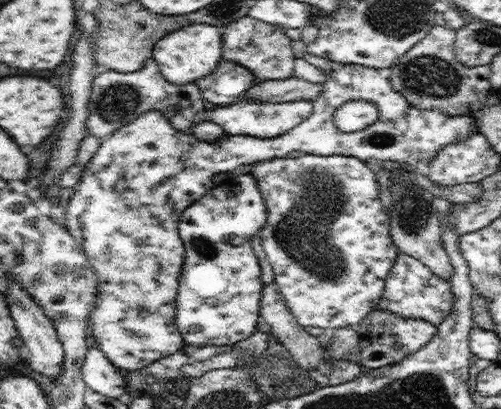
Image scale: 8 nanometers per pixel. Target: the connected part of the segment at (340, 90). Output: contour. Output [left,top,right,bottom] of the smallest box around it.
[61,61,478,373]

